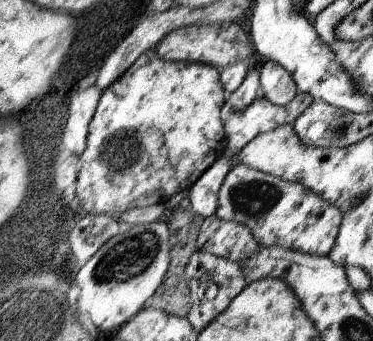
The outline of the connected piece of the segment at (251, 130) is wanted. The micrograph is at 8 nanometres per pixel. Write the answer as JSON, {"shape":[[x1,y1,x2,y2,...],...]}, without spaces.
{"shape":[[297,92,294,98,285,105,278,106,267,98,257,99,249,104,242,112,235,112,225,122,228,132,229,145,225,150,225,157,235,159,244,146,260,134,275,130,283,124,293,125,309,107,315,103,311,94]]}

